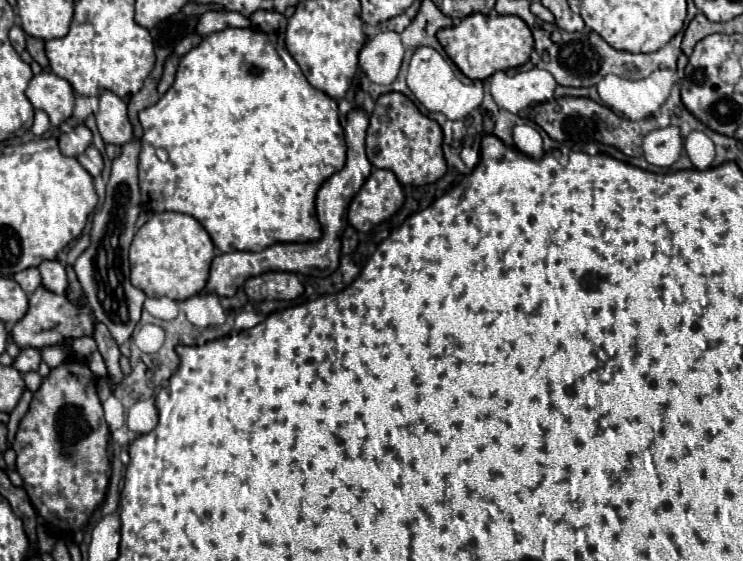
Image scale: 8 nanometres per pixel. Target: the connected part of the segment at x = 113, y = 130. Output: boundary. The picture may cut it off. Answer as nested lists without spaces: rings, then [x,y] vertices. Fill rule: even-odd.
[[[112,91],[100,95],[100,107],[96,111],[96,123],[102,139],[106,143],[124,145],[132,141],[132,125],[128,121],[126,103]]]

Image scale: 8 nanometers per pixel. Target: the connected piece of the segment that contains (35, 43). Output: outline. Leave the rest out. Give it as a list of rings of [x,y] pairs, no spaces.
[[[28,37],[26,41],[28,41],[26,49],[34,57],[34,61],[38,61],[42,65],[42,69],[48,69],[48,59],[46,59],[46,53],[44,53],[44,41],[36,39],[36,37]]]

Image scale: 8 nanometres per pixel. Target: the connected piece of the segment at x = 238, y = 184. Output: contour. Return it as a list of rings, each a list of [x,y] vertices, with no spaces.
[[[228,27],[224,31],[206,35],[198,47],[194,47],[190,53],[186,53],[180,59],[180,67],[178,67],[172,87],[160,97],[160,101],[156,105],[142,109],[138,113],[138,119],[144,129],[142,151],[140,151],[140,191],[142,191],[142,203],[150,211],[154,211],[154,213],[178,211],[178,213],[192,215],[208,231],[214,245],[222,253],[236,251],[236,249],[238,251],[262,251],[274,243],[306,243],[306,241],[316,241],[322,237],[322,227],[316,219],[314,199],[316,199],[316,191],[320,189],[320,185],[330,175],[340,171],[346,163],[344,129],[338,121],[336,101],[332,97],[328,97],[326,93],[314,89],[306,81],[298,63],[290,57],[290,53],[286,51],[286,47],[278,35],[256,31],[254,27],[248,27],[248,29]]]

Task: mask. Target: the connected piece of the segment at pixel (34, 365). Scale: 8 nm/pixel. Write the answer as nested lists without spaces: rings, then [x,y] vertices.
[[[22,349],[20,355],[14,361],[14,367],[20,373],[28,373],[28,371],[38,371],[40,365],[40,351],[38,349]]]

